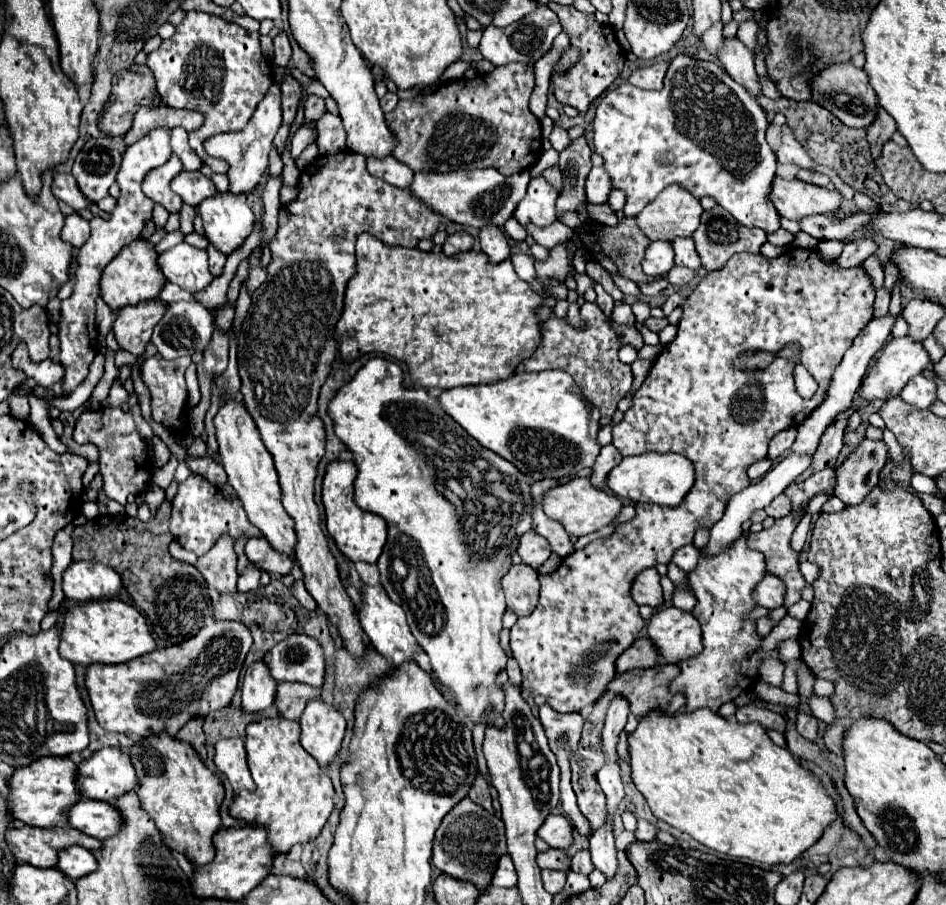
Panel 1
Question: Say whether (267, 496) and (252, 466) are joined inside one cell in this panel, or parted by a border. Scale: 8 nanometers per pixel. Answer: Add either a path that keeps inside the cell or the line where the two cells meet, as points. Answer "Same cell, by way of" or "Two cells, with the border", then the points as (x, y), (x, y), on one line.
Same cell, by way of (253, 487)

